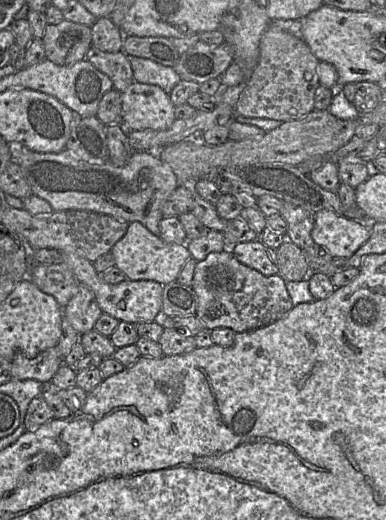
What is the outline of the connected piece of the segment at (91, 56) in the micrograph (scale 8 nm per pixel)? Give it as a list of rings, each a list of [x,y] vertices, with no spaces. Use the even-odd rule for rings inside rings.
[[[91,46],[86,53],[86,60],[106,74],[111,79],[113,88],[120,92],[123,92],[134,82],[132,66],[127,54],[122,50],[105,52]]]

